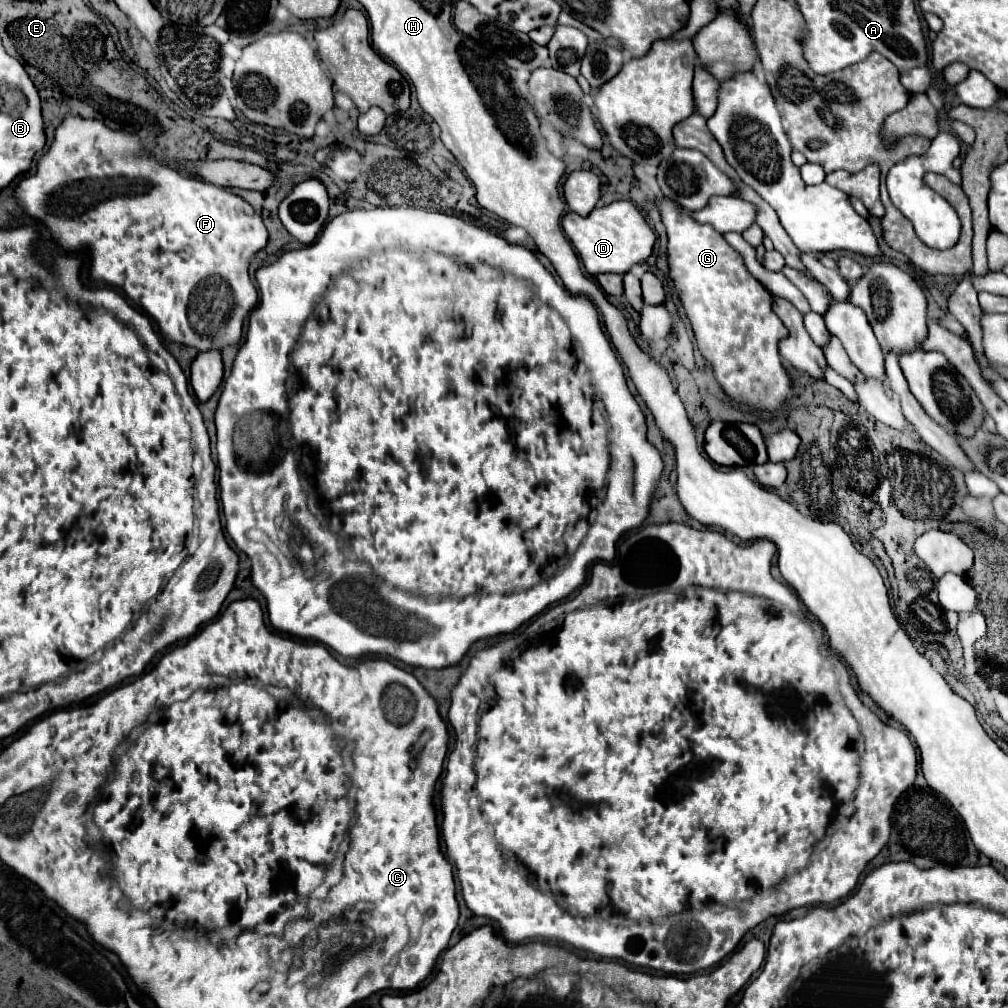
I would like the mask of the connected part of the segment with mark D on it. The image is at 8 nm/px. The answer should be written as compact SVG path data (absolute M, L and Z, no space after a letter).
M616 201L604 207L596 207L588 217L580 217L578 213L570 211L562 219L562 229L566 239L572 243L574 251L582 255L584 269L590 275L600 273L626 275L634 265L646 261L652 255L656 243L654 231L630 201Z

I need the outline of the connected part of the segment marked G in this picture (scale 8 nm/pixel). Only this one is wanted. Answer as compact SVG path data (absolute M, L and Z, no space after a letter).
M656 199L668 233L670 277L692 323L698 349L714 367L720 387L738 403L774 411L792 393L792 381L780 361L778 341L788 335L772 311L770 293L742 263L742 257L710 225L700 225L672 199Z

